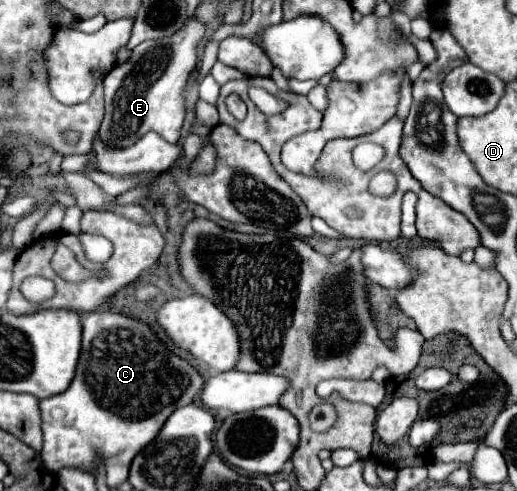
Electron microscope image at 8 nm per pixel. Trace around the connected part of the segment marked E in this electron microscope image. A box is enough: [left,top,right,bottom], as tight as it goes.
[97,21,205,149]

